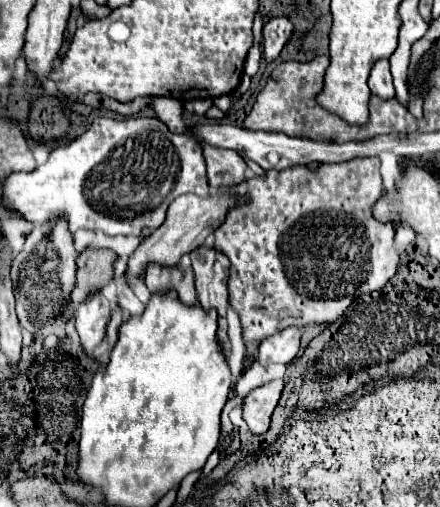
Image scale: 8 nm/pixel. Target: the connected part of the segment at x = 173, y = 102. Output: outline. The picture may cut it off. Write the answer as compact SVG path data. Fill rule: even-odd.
M156 97L152 101L152 107L154 107L158 119L162 119L170 127L170 131L186 133L186 123L182 121L182 103L178 99Z

